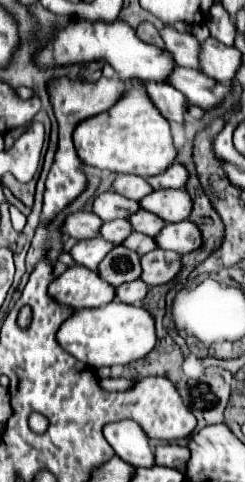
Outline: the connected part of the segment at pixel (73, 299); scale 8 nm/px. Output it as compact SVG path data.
M72 266L62 276L58 276L50 286L48 292L60 304L68 304L74 310L82 308L100 308L116 298L116 288L100 278L98 272Z

